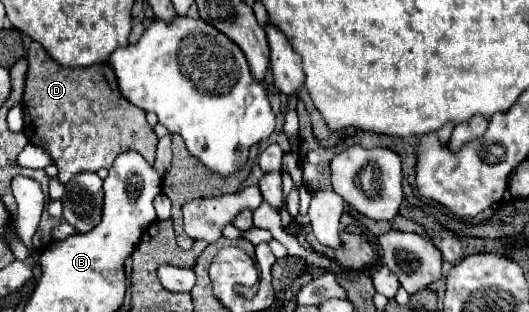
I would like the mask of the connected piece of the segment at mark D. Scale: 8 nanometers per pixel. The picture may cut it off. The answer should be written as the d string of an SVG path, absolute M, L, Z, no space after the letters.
M32 42L28 50L28 74L24 90L24 134L30 144L46 150L58 168L58 180L66 184L78 172L112 168L116 154L136 150L154 164L158 138L146 122L146 112L130 104L118 90L116 74L108 64L90 68L62 68L46 50Z

